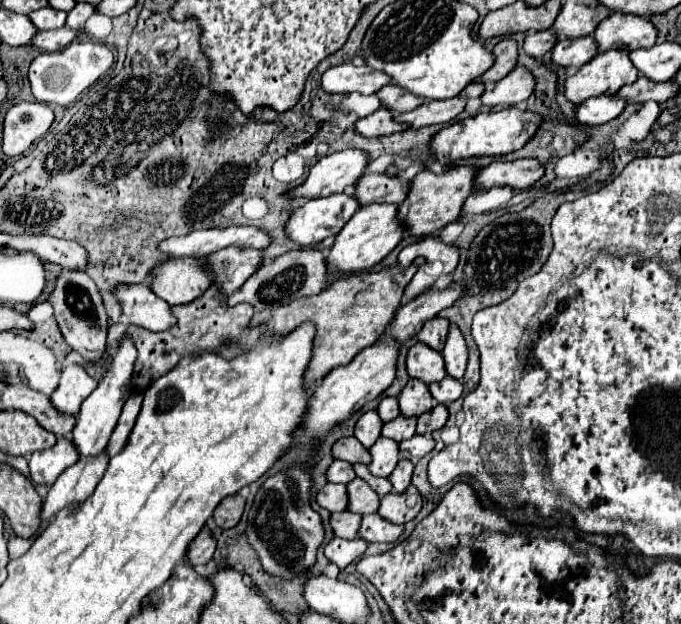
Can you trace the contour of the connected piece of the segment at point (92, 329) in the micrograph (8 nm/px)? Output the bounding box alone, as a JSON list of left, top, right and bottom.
[47,270,109,362]

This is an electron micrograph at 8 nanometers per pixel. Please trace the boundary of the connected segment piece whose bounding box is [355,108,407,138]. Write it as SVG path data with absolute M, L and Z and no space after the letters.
M379 108L377 112L361 118L355 122L355 130L365 136L365 138L371 138L371 136L387 136L387 134L395 134L395 132L401 132L405 130L407 126L405 124L397 124L393 122L393 114L385 108Z

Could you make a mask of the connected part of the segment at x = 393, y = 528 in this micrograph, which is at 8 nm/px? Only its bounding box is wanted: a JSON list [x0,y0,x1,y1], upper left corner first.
[359,512,403,542]

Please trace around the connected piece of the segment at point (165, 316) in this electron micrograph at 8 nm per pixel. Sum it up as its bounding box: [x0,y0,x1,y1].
[113,284,177,332]

